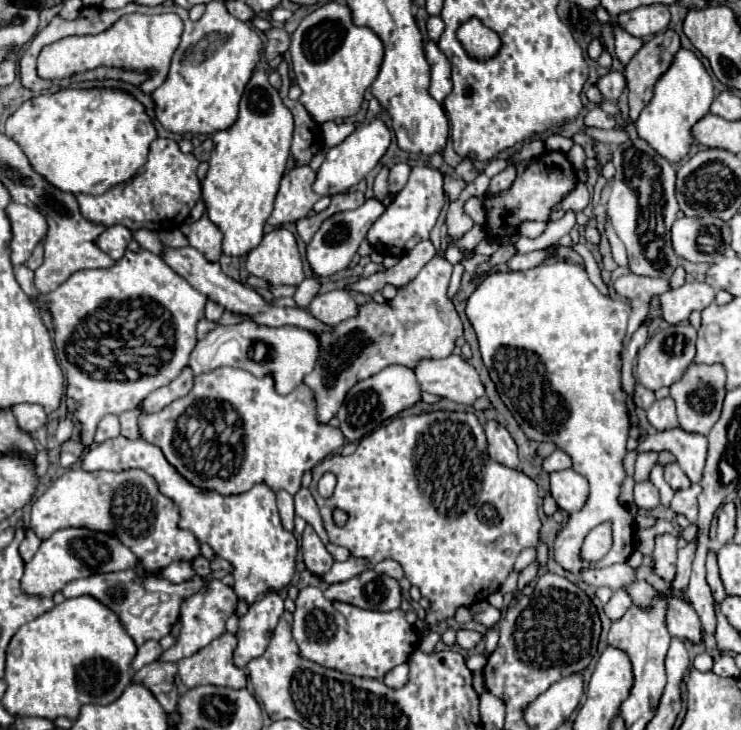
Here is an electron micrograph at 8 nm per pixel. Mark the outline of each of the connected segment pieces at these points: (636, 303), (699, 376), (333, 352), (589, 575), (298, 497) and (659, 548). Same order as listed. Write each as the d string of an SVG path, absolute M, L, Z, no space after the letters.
M625 274L619 276L613 282L613 288L619 296L625 296L631 306L631 318L629 318L629 328L627 328L627 340L631 334L645 322L649 314L649 300L653 294L663 294L669 290L669 282L663 278L647 278L647 276L637 276L637 274Z
M691 364L685 372L685 376L671 386L671 398L677 404L677 416L679 416L679 426L685 432L695 432L695 434L709 434L713 424L721 416L721 404L725 398L725 370L721 364Z
M435 256L421 268L421 272L407 284L397 288L397 294L383 304L369 300L357 306L357 316L343 320L327 332L317 332L319 358L303 382L315 394L315 412L319 424L329 424L337 416L345 394L353 384L365 380L379 370L401 364L413 368L423 358L445 358L453 352L455 340L463 336L461 318L447 298L447 286L453 266Z
M615 564L615 566L605 568L605 570L581 570L579 578L583 582L593 584L593 586L605 584L613 590L619 590L619 588L625 588L629 582L635 580L635 572L627 564Z
M301 488L295 494L295 514L301 516L307 524L311 524L315 528L315 532L319 534L323 544L329 544L327 532L325 532L321 516L319 516L319 508L317 508L317 504L315 504L315 500L313 500L313 496L311 496L311 492L307 488Z
M663 534L655 540L655 574L665 582L675 580L675 560L677 560L677 538L671 534Z

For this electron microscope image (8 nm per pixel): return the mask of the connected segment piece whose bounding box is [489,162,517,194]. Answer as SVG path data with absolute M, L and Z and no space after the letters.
M513 162L513 164L509 164L503 172L499 172L497 176L491 178L489 194L499 194L501 190L507 190L507 188L513 184L515 176L517 176L517 166L515 166L515 162Z

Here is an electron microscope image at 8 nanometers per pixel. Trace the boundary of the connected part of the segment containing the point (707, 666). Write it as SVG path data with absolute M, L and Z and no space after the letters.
M701 652L701 654L695 656L693 666L695 666L697 670L701 670L701 672L711 672L711 668L713 668L713 658L711 658L707 652Z

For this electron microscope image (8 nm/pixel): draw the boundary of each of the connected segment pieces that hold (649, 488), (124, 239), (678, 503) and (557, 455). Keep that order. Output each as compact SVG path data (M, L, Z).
M651 482L635 484L635 506L641 510L653 510L659 506L659 492Z
M111 226L105 228L101 236L97 236L95 244L99 250L109 254L113 260L119 260L123 252L127 250L127 244L131 242L131 230L125 226Z
M691 484L685 490L677 490L671 502L671 510L675 514L683 514L691 524L697 522L697 496L701 494L699 484Z
M555 450L551 456L547 456L543 460L541 468L543 468L543 472L549 472L549 474L551 472L559 472L559 470L567 470L567 468L571 468L571 458L565 452Z

